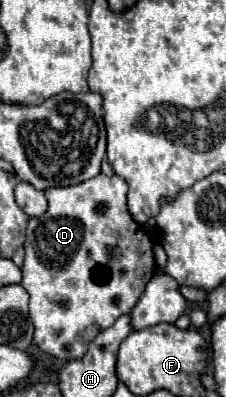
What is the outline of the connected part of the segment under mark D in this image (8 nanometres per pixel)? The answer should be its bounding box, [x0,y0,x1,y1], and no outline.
[20,174,154,360]

